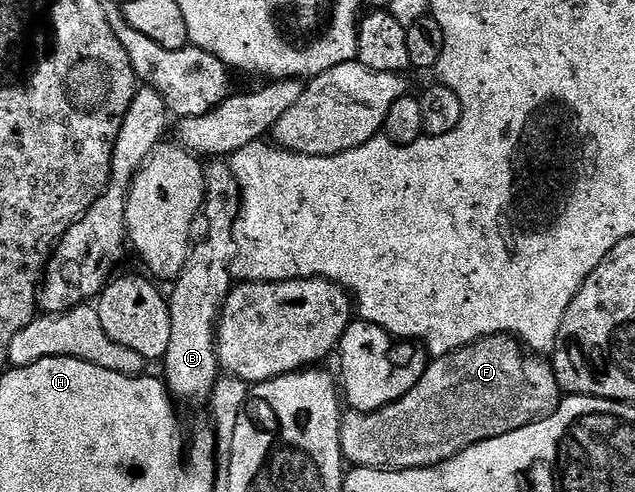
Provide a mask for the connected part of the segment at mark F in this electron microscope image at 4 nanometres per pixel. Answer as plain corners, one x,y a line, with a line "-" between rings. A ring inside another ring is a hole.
508,334
485,336
482,340
468,344
468,346
459,349
457,352
449,352
446,356
436,357
426,367
423,378
419,378
419,382
415,382
415,386
411,386
411,390
407,390
407,394
403,394
403,398
399,398
395,402
391,402
374,412
346,411
341,417
341,454
353,468
374,468
384,472
398,472
399,470
411,470
412,468
430,468
455,458
455,454
467,450
467,446
475,446
487,438
499,438
499,434
511,434
511,430
519,430
523,426
542,420
560,406
562,399
561,387
555,378
555,370
552,363
548,359
526,350
520,340

